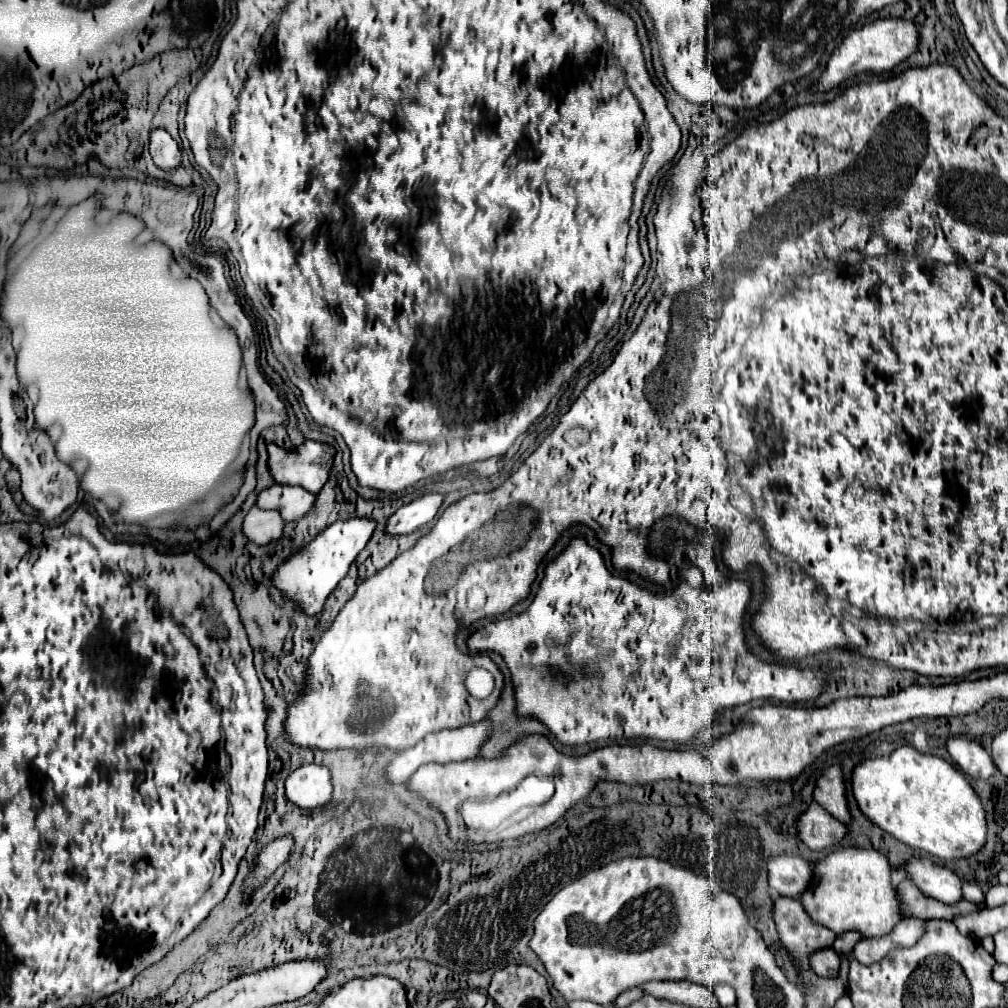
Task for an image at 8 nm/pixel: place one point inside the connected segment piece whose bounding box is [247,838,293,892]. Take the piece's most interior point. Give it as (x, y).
(276, 852)

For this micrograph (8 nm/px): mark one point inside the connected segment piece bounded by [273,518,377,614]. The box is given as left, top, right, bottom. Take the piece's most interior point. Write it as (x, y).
(308, 577)

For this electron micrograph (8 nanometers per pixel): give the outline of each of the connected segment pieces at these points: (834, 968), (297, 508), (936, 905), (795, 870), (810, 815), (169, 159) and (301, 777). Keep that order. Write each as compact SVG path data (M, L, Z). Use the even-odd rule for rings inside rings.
M821 948L809 956L809 964L821 978L835 978L839 974L839 956L833 948Z
M273 484L271 488L265 488L257 496L257 508L261 510L277 510L285 522L299 520L309 512L313 506L315 494L305 492L299 486L281 486Z
M903 880L897 886L897 898L899 898L899 904L901 904L903 918L953 920L957 916L975 914L975 912L981 912L981 910L987 908L985 902L973 904L973 902L967 902L967 900L959 900L955 904L943 904L943 902L931 900L923 892L919 892L911 880Z
M791 854L771 856L767 860L767 872L769 872L767 874L769 888L779 896L789 898L799 896L813 876L809 862Z
M817 802L797 818L797 838L809 850L825 850L847 836L847 824L841 824L829 812L825 812Z
M153 128L151 130L151 138L149 138L149 152L151 152L151 158L153 162L163 168L163 170L169 170L169 168L175 168L179 162L181 162L181 150L179 150L179 144L173 140L173 136L163 130L163 128Z
M301 766L285 780L285 798L297 808L319 808L329 802L329 796L331 774L323 766Z

